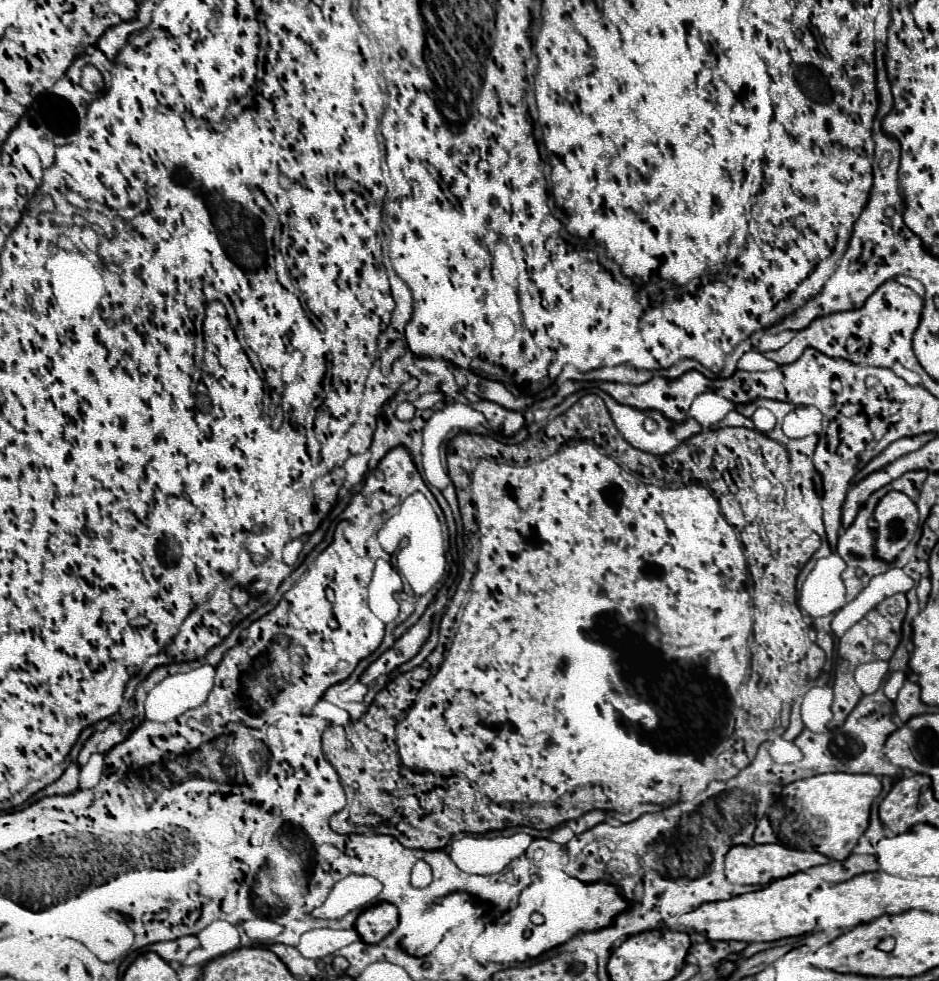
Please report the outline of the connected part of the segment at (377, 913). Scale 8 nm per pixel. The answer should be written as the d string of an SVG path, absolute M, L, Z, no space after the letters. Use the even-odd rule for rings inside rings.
M381 902L365 908L359 914L355 922L355 930L359 932L363 942L375 944L375 942L381 942L397 926L397 922L399 922L397 908L389 902Z

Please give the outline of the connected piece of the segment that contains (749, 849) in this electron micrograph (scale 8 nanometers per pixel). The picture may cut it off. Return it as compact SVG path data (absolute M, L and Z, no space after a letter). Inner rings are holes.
M751 844L751 846L733 846L725 856L725 874L727 880L733 884L751 884L751 886L765 886L775 878L785 878L787 874L795 874L801 870L809 870L819 864L827 864L829 858L819 852L803 852L785 848L781 844Z

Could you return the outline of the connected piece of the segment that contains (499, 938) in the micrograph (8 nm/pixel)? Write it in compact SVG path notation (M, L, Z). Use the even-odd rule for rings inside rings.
M565 872L557 876L557 880L549 880L541 884L535 890L525 890L519 896L519 902L515 908L507 910L503 916L499 916L495 922L487 926L483 932L483 964L491 962L527 962L537 958L539 954L565 944L569 938L573 938L579 932L593 932L601 930L613 924L613 920L629 908L629 902L623 898L621 890L617 884L607 884L607 882L591 882L585 884ZM539 912L543 914L545 922L543 924L533 924L531 914ZM525 932L531 932L525 936Z

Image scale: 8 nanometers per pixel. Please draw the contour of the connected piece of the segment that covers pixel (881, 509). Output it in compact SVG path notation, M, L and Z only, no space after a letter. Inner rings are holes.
M897 490L887 492L877 508L877 554L879 558L893 562L895 556L913 540L915 532L919 530L919 512L915 502Z

